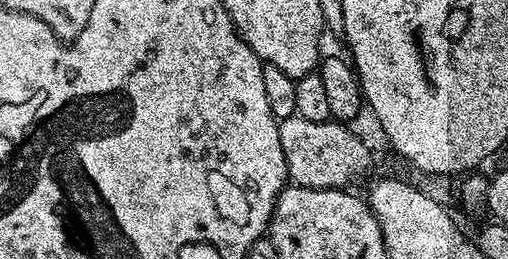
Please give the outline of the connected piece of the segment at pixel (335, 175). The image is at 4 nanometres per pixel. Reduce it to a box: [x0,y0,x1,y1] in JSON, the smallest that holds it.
[277,112,369,188]

